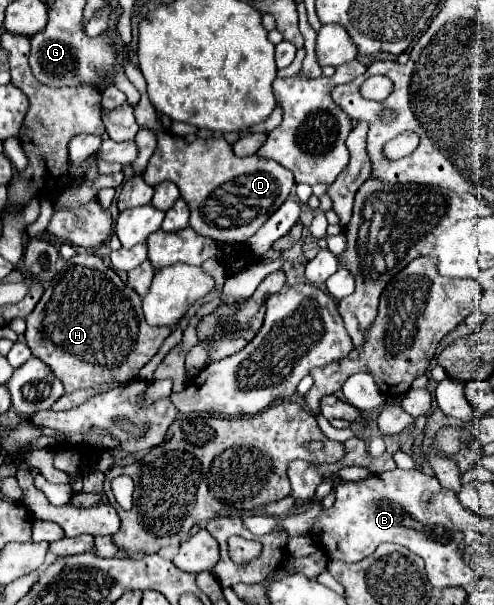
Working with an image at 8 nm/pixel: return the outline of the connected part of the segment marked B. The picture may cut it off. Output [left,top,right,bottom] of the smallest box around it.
[312,468,478,588]

